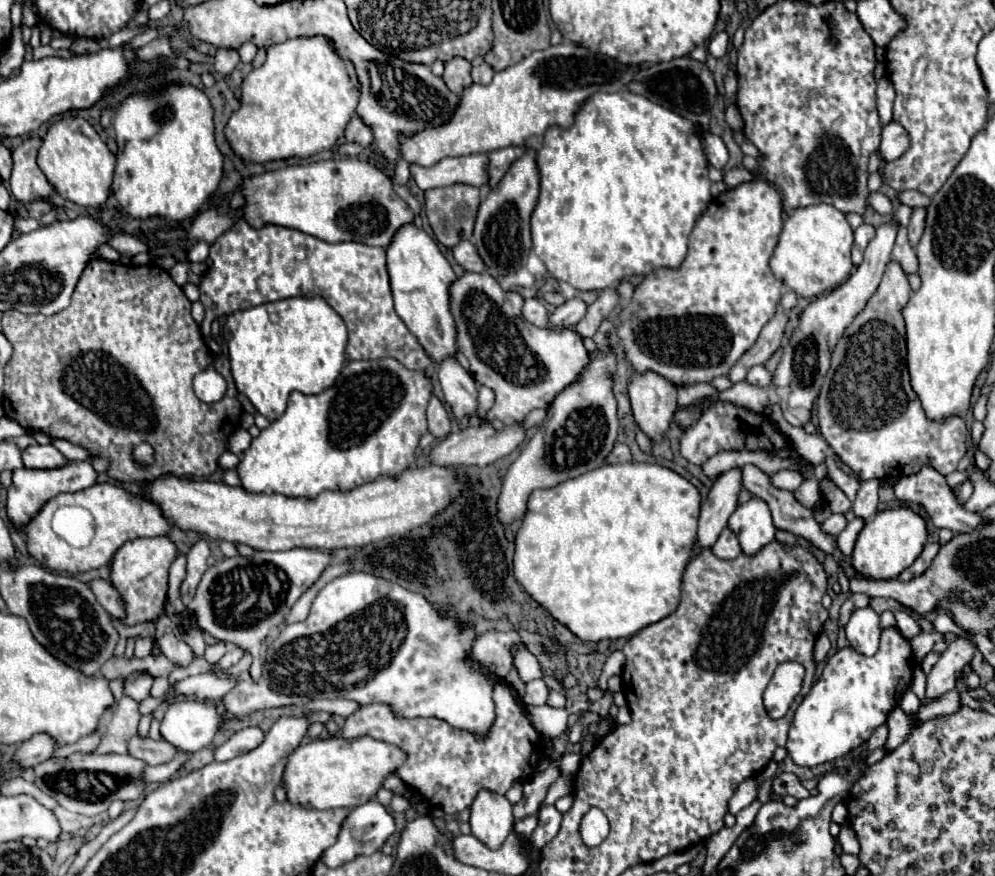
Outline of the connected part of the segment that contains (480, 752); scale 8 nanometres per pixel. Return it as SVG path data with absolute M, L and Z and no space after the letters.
M481 668L481 672L493 686L497 714L491 730L483 738L477 738L477 734L469 730L453 728L439 718L401 718L389 704L369 704L359 708L345 720L341 736L345 740L369 736L401 748L407 754L407 760L397 768L397 776L433 806L441 806L447 814L469 808L479 790L505 794L513 782L523 782L533 774L535 764L541 758L541 746L533 740L537 730L531 726L523 706L513 698L511 688L487 670Z

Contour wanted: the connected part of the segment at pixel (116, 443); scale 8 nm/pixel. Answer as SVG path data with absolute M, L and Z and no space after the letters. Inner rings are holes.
M91 260L87 264L87 268L83 270L83 276L79 278L79 284L75 286L73 292L73 302L69 308L53 314L53 316L43 316L43 314L23 314L17 310L9 310L3 314L3 334L7 336L7 340L13 346L13 356L5 366L5 386L3 386L3 410L7 418L17 420L25 430L39 430L49 434L51 438L63 438L69 440L81 448L87 448L93 456L101 456L105 460L109 460L109 468L107 474L117 480L117 482L143 482L143 480L151 480L157 478L161 474L175 474L175 476L195 476L195 478L203 478L203 476L211 476L217 470L217 458L227 450L229 438L239 430L241 426L241 414L243 414L243 406L239 402L239 392L233 384L231 372L229 372L229 360L219 354L213 356L209 352L209 348L203 342L201 336L201 328L199 324L193 320L191 316L191 302L189 298L183 294L183 290L171 280L171 276L167 274L167 270L163 270L157 264L147 264L147 266L135 266L135 264L119 264L119 262L107 262L107 260ZM209 366L213 366L225 380L227 380L227 392L219 402L213 404L205 404L201 402L195 392L193 392L193 378L195 374L207 370ZM141 442L147 442L153 446L155 450L155 460L149 466L139 464L133 458L133 446L139 446Z

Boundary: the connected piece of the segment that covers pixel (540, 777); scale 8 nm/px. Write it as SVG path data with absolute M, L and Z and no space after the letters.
M551 760L551 764L541 770L541 772L535 772L525 784L523 784L523 798L513 806L513 814L515 814L515 820L519 818L525 818L529 814L535 814L549 790L549 786L561 776L561 760Z

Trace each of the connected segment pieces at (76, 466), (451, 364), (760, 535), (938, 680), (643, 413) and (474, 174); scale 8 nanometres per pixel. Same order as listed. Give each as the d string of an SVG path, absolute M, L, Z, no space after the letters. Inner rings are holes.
M69 460L63 468L51 468L51 470L17 468L13 472L13 484L7 490L7 514L13 526L27 524L49 498L61 492L77 492L77 490L89 488L95 484L95 478L97 478L97 472L91 468L89 462L83 462L83 460Z
M449 358L439 366L439 382L445 394L445 402L451 406L457 420L477 412L477 384L455 358Z
M751 498L747 504L737 506L729 518L729 528L735 532L743 554L755 556L765 544L775 540L775 526L767 504Z
M967 638L953 640L927 676L927 696L939 696L939 692L947 692L947 688L957 688L963 668L971 662L973 650L975 646Z
M655 372L631 374L629 396L637 426L647 438L661 442L677 410L677 388Z
M471 154L471 156L443 158L439 164L431 168L411 166L411 174L417 186L423 190L451 184L469 184L475 188L483 188L489 184L487 166L489 166L487 154Z

